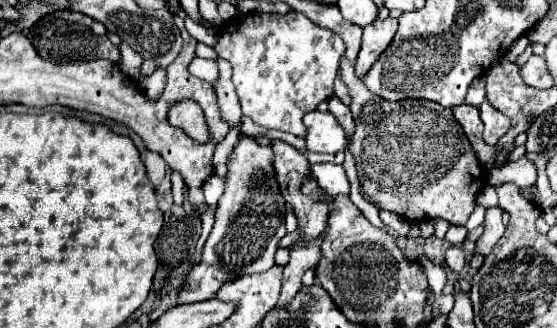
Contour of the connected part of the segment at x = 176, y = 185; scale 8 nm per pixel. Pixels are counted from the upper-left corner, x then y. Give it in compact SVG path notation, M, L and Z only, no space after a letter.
M171 172L171 192L173 192L173 200L177 205L182 205L183 202L183 186L185 186L185 182L183 182L183 178L181 178L181 174L179 172Z

